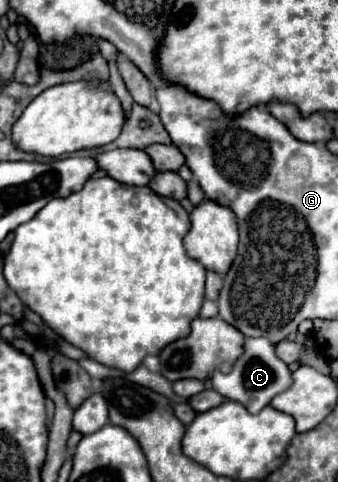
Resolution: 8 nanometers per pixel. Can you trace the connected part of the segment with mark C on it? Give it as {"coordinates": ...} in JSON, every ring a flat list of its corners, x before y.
{"coordinates":[[247,338,245,340,245,352,243,356,235,362,233,370,229,374,223,374,223,372,215,372,211,382,213,382,213,388,229,398,229,400,235,400,235,402,241,402,249,412,257,414,259,410,263,410,265,406,271,404,271,400,285,392,291,384,293,384,293,372,289,370,289,366,285,362,281,362,275,354,275,346,267,340,267,338]]}

